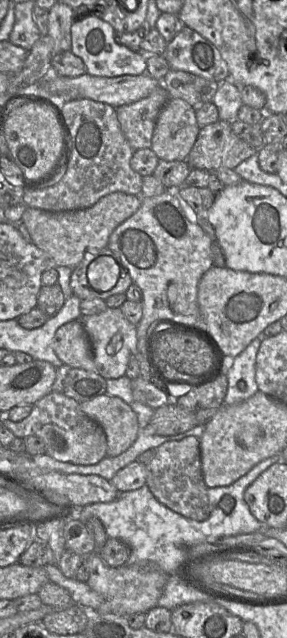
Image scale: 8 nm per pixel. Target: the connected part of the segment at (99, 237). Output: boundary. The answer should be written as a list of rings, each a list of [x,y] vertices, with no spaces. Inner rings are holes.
[[[113,192],[102,197],[93,206],[82,210],[47,212],[27,207],[21,222],[25,225],[33,244],[49,255],[52,265],[74,268],[86,253],[106,248],[114,229],[133,215],[141,202],[142,196]]]

